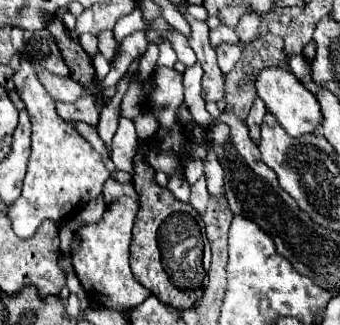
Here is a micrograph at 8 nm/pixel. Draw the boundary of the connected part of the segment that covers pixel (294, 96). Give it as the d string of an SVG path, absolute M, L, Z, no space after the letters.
M282 67L264 69L256 79L256 91L258 91L258 97L262 97L262 101L266 103L266 109L274 113L274 117L278 119L278 123L288 135L298 137L304 133L316 133L320 129L320 123L324 117L320 111L320 103L316 101L316 95L312 95L288 69L282 69Z

